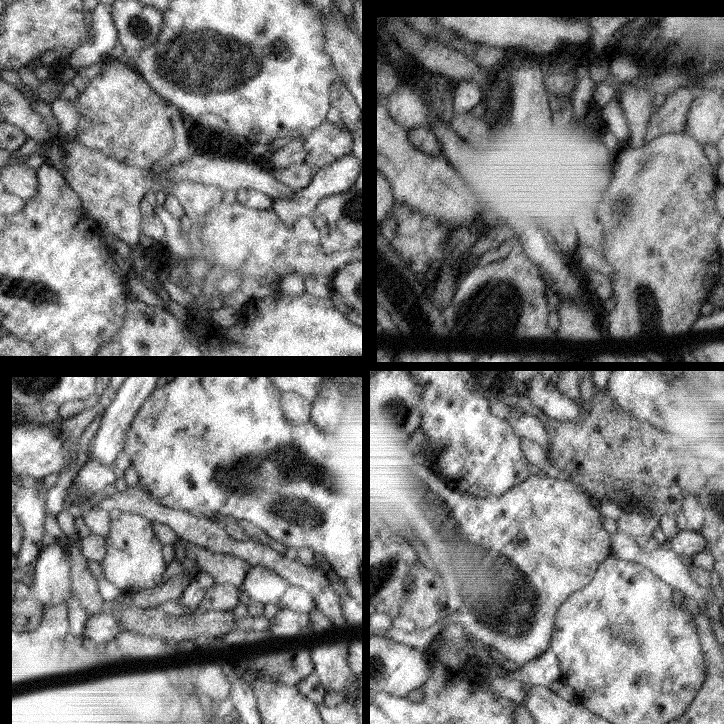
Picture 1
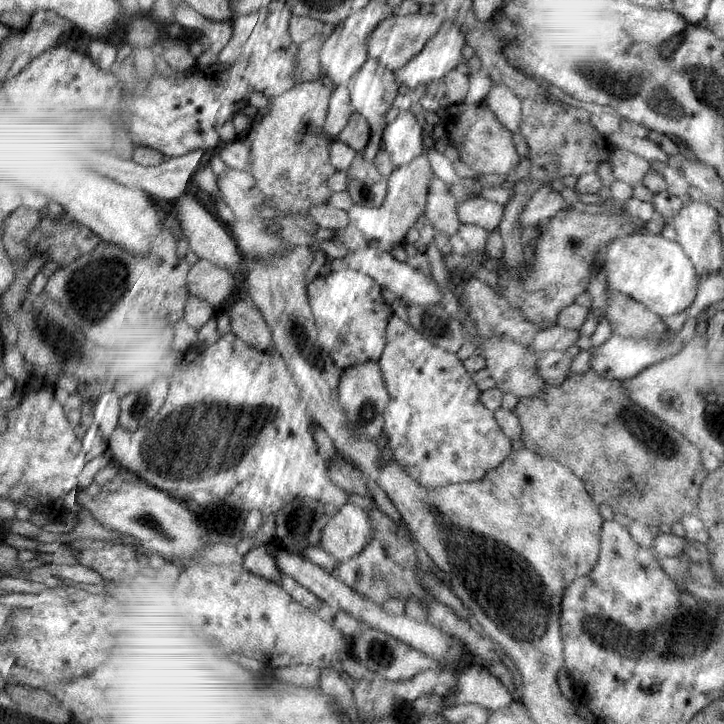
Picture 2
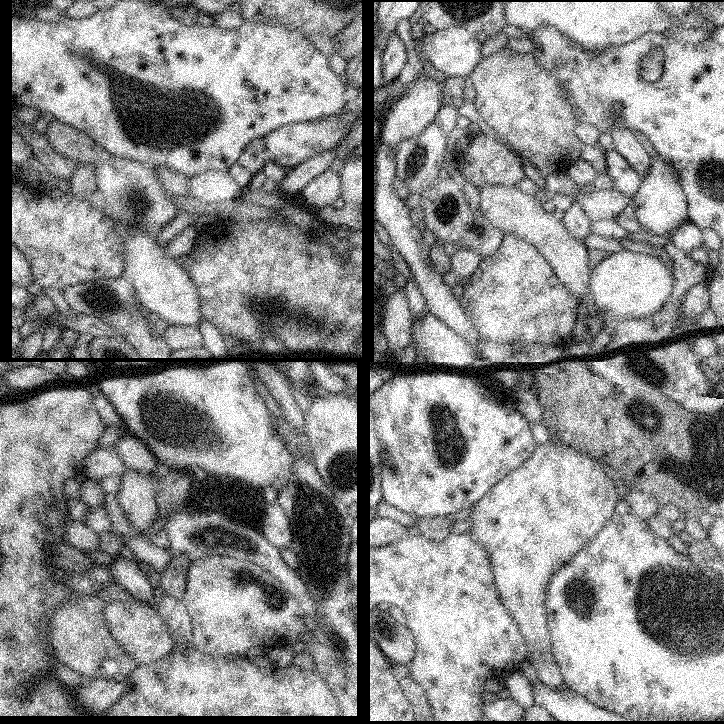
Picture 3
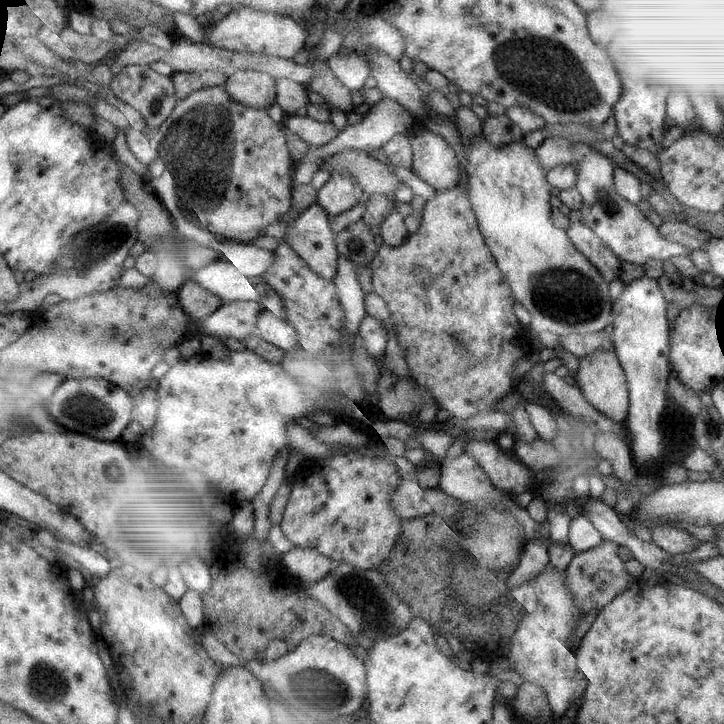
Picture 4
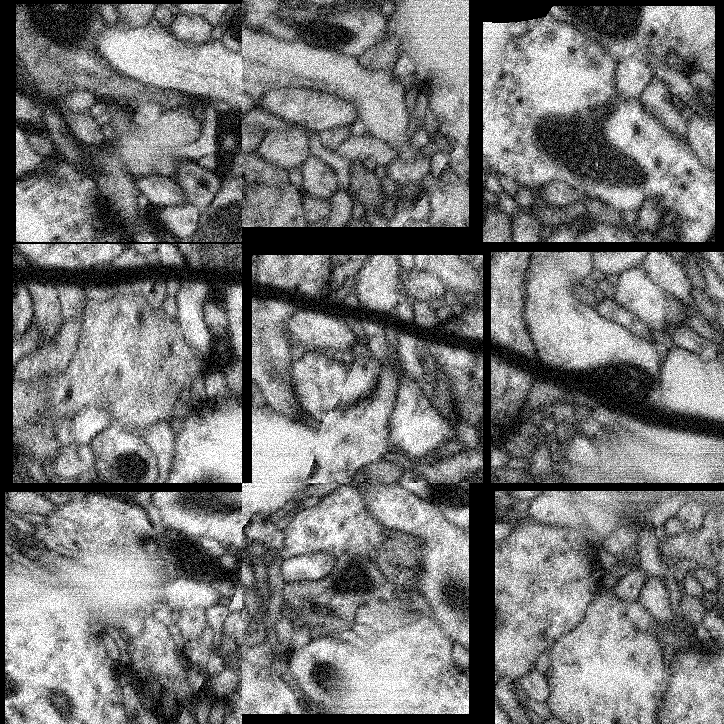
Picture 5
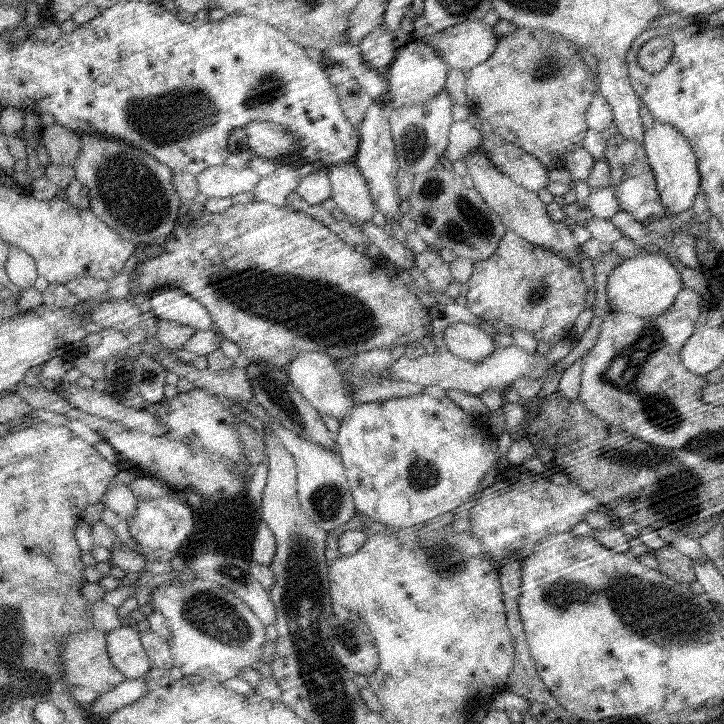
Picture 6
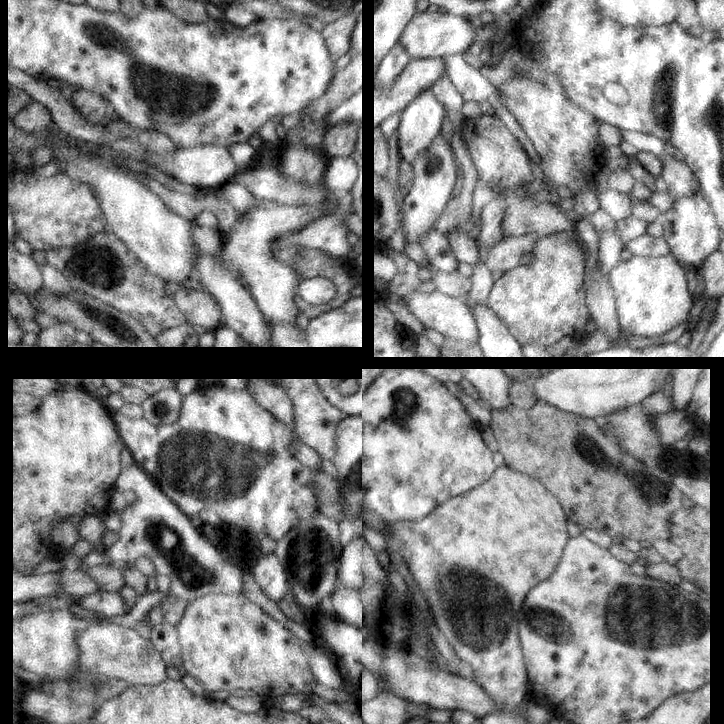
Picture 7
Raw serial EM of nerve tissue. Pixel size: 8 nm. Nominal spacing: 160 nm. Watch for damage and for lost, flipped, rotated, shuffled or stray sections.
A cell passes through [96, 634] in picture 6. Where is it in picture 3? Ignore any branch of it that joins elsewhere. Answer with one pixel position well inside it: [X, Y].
[81, 636]

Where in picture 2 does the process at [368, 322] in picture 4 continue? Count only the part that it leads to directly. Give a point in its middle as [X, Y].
[362, 390]

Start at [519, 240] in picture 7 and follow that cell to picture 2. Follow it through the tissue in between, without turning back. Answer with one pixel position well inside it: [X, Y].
[547, 201]

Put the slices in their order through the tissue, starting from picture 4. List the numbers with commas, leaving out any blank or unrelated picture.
4, 5, 1, 2, 7, 3, 6

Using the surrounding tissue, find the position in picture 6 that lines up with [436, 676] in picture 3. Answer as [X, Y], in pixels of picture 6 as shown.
[409, 692]

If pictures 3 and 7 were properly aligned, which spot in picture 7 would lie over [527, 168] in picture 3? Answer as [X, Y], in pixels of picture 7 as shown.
[549, 166]

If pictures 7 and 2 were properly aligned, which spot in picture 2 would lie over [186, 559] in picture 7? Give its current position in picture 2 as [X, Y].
[170, 536]

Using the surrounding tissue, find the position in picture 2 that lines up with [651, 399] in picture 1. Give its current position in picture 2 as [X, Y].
[653, 397]

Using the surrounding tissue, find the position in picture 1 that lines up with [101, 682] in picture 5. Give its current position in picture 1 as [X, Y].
[105, 278]

